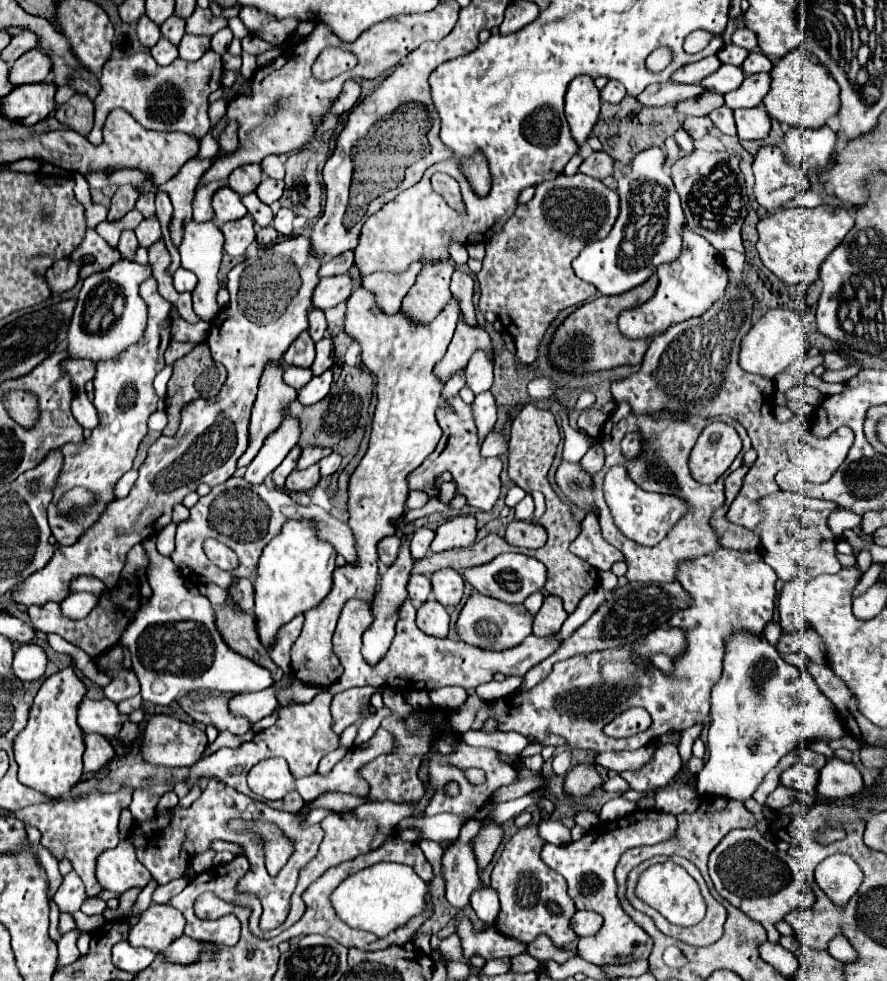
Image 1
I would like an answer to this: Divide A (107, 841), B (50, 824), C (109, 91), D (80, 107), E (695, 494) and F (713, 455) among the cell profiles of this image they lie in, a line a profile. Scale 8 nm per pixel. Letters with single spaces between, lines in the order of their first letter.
A B
C
D
E
F

